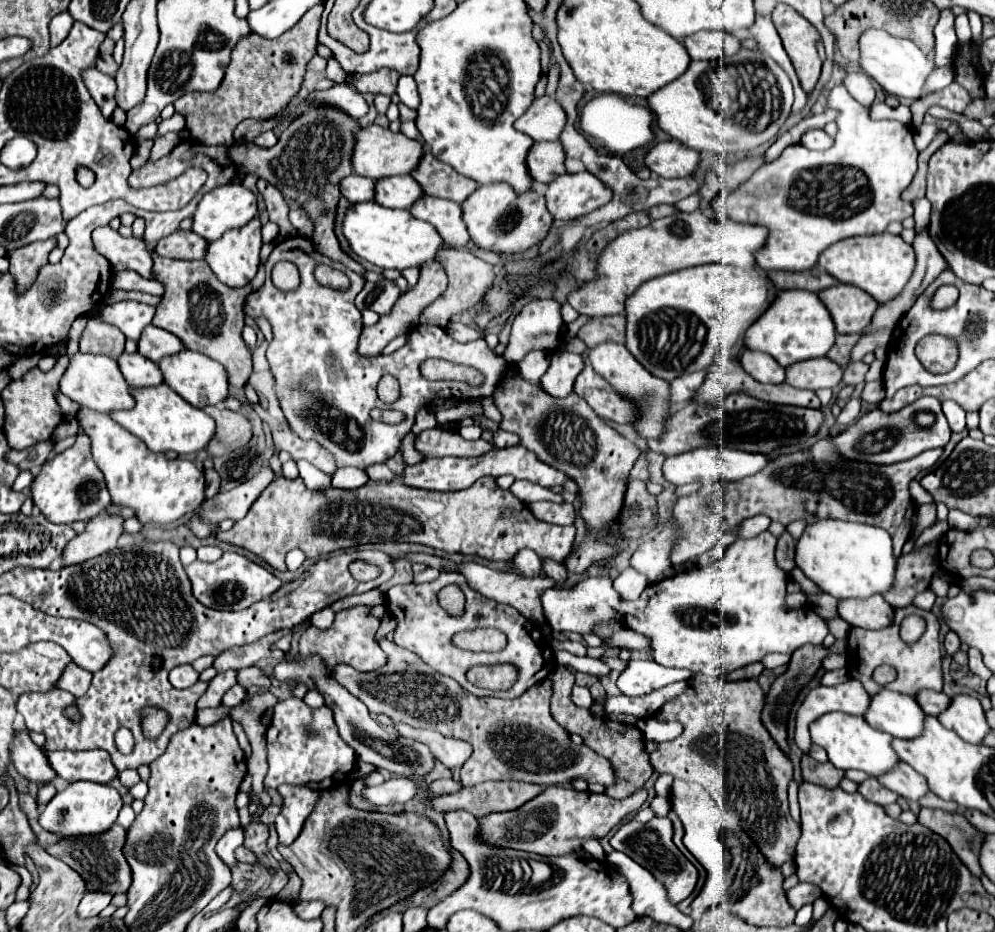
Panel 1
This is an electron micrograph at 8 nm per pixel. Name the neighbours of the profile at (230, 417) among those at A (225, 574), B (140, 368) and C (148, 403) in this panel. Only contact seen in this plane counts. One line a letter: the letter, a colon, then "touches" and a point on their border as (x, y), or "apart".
A: apart
B: apart
C: touches (215, 426)

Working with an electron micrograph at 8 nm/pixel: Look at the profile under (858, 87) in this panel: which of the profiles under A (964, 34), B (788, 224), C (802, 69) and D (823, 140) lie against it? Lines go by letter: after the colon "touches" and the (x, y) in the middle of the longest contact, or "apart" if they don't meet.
A: apart
B: touches (853, 96)
C: apart
D: apart

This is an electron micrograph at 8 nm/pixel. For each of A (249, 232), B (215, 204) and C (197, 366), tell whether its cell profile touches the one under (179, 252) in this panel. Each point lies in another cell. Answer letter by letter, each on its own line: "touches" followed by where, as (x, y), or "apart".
A: touches (205, 250)
B: touches (198, 235)
C: apart

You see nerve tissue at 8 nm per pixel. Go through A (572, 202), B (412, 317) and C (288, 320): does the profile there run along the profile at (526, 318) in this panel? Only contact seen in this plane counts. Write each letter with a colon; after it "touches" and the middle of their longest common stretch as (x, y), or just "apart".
A: apart
B: apart
C: touches (504, 359)

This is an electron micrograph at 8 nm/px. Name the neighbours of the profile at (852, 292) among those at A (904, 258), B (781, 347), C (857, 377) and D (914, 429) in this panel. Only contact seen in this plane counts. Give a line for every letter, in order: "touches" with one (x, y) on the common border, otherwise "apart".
A: touches (862, 290)
B: touches (828, 312)
C: apart
D: apart

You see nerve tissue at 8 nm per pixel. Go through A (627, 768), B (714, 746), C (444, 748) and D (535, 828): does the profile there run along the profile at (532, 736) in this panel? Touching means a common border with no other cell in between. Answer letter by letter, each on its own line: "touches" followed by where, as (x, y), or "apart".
A: touches (550, 711)
B: apart
C: touches (433, 731)
D: touches (557, 784)

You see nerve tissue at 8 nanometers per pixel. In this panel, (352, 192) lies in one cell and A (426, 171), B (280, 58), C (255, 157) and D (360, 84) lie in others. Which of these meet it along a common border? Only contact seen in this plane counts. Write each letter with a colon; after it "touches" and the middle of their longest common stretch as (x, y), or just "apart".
A: apart
B: apart
C: touches (340, 181)
D: apart

